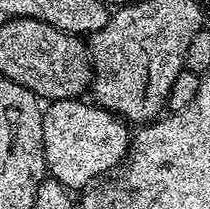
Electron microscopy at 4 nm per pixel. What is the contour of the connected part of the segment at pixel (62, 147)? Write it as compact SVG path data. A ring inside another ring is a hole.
M87 100L47 102L43 112L43 151L50 177L72 192L82 191L110 175L126 159L129 145L128 123L94 101L83 101Z

